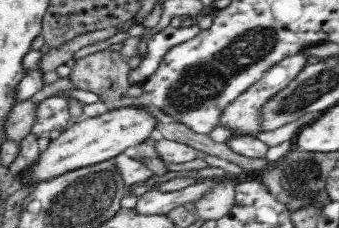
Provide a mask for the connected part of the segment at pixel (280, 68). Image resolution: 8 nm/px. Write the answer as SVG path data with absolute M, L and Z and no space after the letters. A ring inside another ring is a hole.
M298 52L297 54L286 57L278 63L275 63L270 69L267 69L262 77L251 85L242 95L239 95L224 111L220 123L222 125L230 125L242 131L242 133L248 133L247 135L256 135L259 132L259 121L261 120L261 107L277 94L278 91L284 89L297 75L310 63L308 57L310 54L304 54L304 52Z

